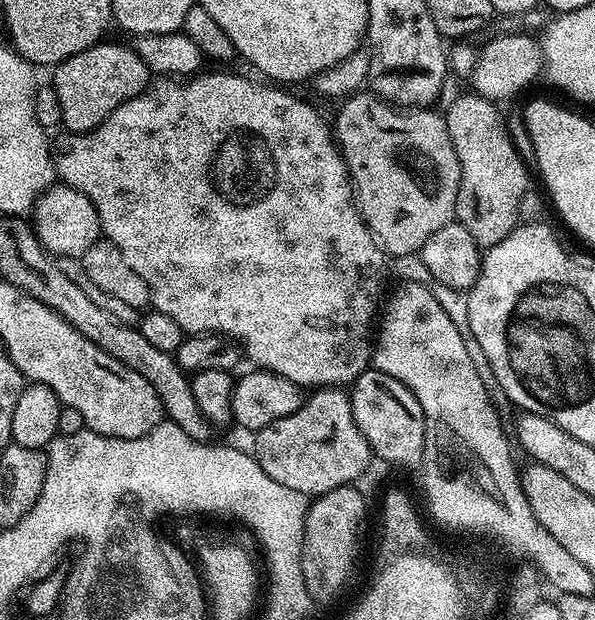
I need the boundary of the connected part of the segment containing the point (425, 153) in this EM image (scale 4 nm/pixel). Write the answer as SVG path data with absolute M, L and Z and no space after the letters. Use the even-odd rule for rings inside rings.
M357 91L341 105L334 136L352 178L361 217L385 254L419 254L426 239L453 224L456 215L460 164L443 116L432 107L401 111L371 91Z

